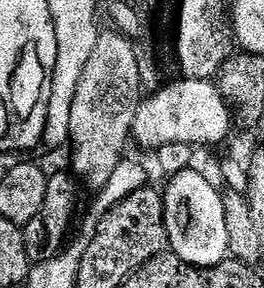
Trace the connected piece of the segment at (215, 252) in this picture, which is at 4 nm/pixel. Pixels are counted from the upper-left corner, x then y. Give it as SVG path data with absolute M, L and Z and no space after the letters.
M187 168L168 180L169 185L163 191L164 221L168 233L169 249L187 264L200 267L203 270L210 270L217 264L226 262L230 251L229 227L226 224L224 194L219 187L208 183L201 175L198 175L191 168Z

